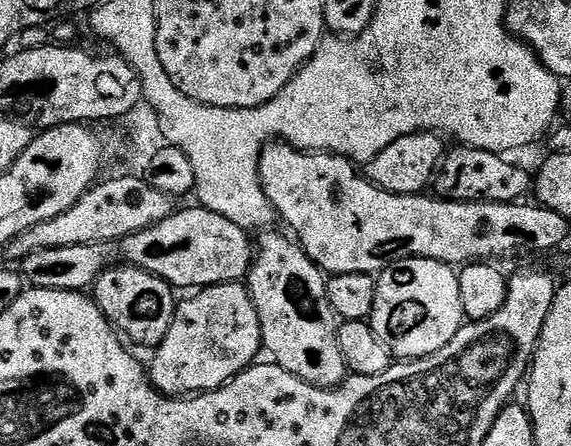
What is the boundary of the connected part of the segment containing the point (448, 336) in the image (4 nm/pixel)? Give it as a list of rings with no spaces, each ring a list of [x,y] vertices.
[[[428,258],[397,260],[377,273],[376,298],[368,323],[395,361],[422,360],[444,350],[464,323],[458,272],[451,265]]]

